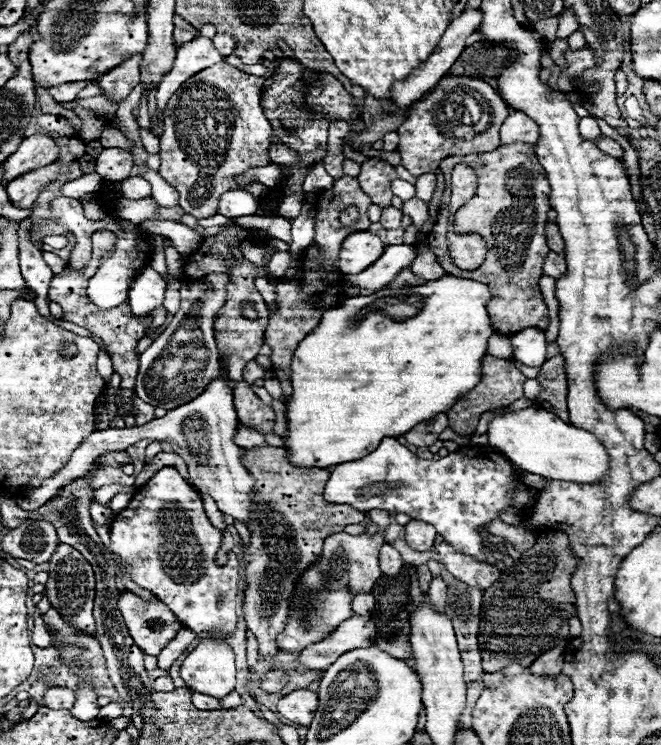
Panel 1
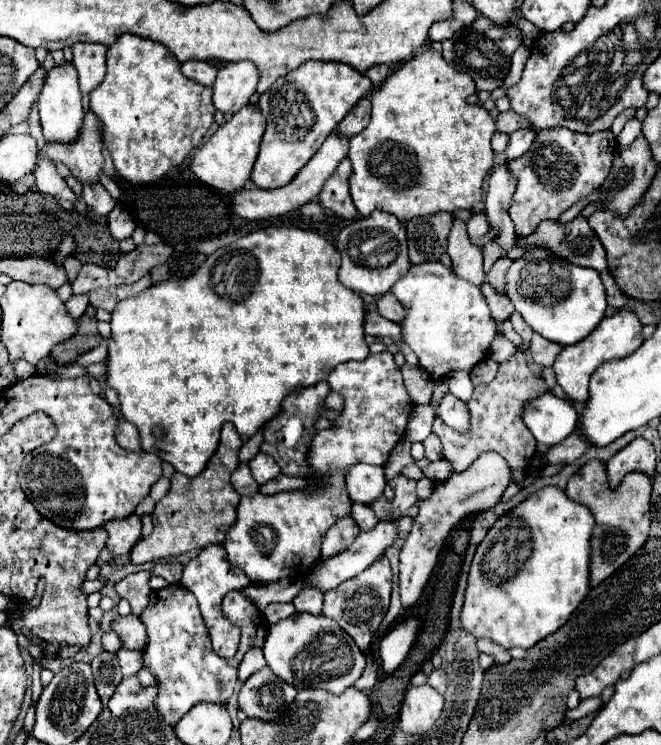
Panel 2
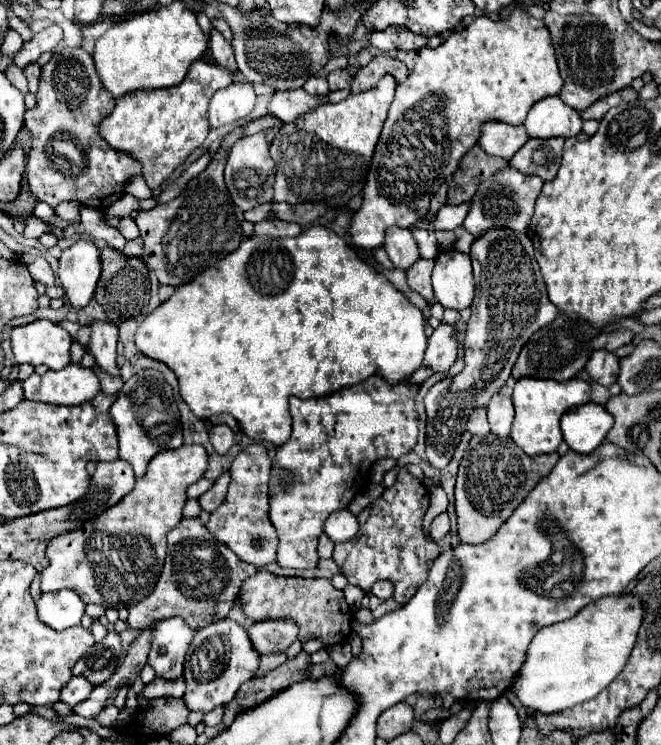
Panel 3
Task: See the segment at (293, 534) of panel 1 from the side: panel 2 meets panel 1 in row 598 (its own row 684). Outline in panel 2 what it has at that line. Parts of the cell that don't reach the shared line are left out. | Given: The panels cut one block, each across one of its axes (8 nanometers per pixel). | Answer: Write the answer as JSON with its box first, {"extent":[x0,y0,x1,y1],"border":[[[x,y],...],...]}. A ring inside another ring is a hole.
{"extent":[238,666,296,720],"border":[[[268,666],[254,672],[242,686],[238,704],[248,718],[276,720],[296,698],[296,688],[276,678]]]}

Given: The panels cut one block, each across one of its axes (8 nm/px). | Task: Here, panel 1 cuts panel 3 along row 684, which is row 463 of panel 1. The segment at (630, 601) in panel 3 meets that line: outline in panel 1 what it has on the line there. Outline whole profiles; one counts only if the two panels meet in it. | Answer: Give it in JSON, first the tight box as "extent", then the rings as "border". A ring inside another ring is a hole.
{"extent":[488,406,608,484],"border":[[[530,406],[514,412],[500,412],[494,408],[494,418],[488,424],[488,444],[506,456],[512,464],[520,466],[530,474],[538,474],[550,480],[568,480],[594,484],[608,472],[608,454],[606,448],[596,440],[594,434],[574,428],[572,424],[562,422],[556,414]]]}

